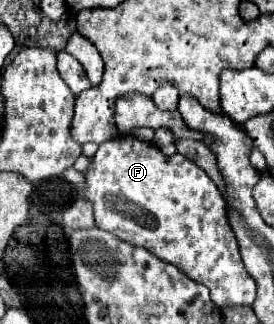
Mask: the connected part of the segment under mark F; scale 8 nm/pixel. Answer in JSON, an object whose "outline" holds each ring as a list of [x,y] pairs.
{"outline":[[[123,135],[99,145],[85,177],[87,199],[93,203],[99,229],[129,233],[117,237],[151,251],[177,265],[193,281],[207,285],[217,307],[253,305],[257,285],[239,257],[235,235],[227,223],[225,201],[201,167],[181,153],[169,157],[147,141]]]}

